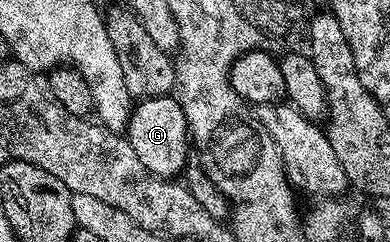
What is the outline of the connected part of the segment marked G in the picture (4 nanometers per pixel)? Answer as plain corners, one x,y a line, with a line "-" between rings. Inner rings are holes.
178,97
142,99
131,111
125,137
133,152
137,152
137,160
141,160
141,164
145,164
151,174
156,174
159,178
174,179
184,173
189,162
189,131
183,104

